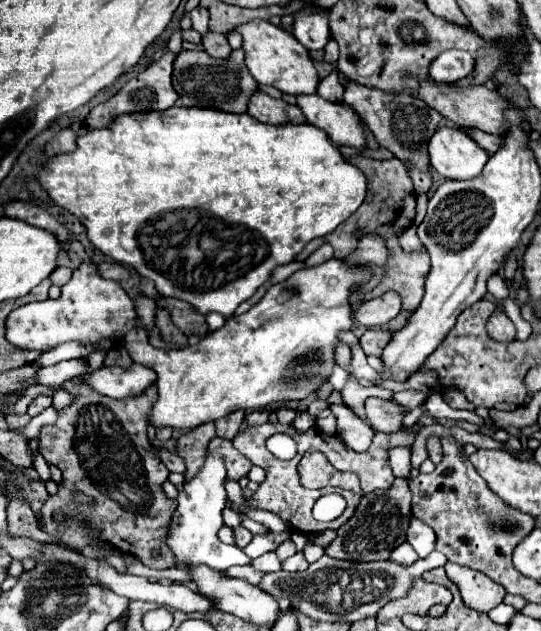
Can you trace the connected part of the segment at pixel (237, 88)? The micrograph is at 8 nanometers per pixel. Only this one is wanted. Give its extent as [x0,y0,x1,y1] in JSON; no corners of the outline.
[173,52,257,112]

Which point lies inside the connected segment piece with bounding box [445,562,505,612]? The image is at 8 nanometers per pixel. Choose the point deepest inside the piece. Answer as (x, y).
(478, 592)

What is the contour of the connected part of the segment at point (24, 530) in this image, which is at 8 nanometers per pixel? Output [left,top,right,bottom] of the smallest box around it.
[7,502,61,544]

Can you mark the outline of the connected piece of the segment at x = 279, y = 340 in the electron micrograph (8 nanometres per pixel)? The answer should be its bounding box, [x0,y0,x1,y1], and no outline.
[123,258,371,428]

